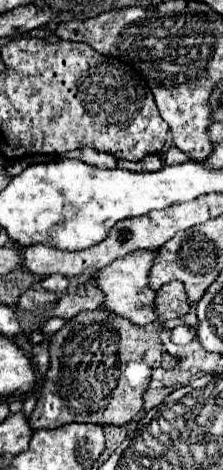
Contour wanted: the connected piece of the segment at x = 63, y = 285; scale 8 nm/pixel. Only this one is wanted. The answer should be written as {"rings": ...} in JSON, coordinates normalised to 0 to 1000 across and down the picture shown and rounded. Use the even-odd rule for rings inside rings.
{"rings":[[[211,587],[211,591],[193,591],[193,600],[184,600],[184,609],[202,613],[202,617],[220,617],[220,621],[247,621],[247,626],[283,626],[291,617],[300,617],[300,591],[291,587]]]}

